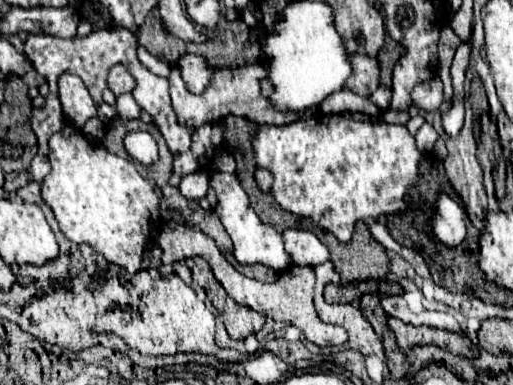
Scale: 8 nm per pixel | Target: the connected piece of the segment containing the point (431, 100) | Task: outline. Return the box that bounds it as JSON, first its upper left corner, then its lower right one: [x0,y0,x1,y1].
[411,77,443,111]

